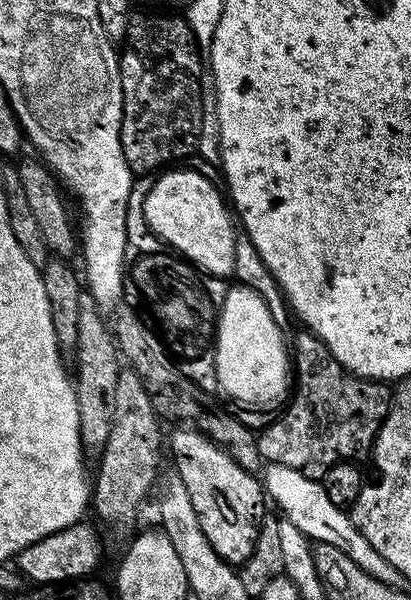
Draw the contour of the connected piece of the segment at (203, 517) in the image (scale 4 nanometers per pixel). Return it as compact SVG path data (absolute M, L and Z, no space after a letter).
M178 426L175 428L178 429L176 429L171 436L168 436L168 442L170 438L170 452L174 455L174 466L172 466L173 471L178 473L188 488L189 497L192 498L192 507L196 510L196 515L200 520L200 527L204 529L204 534L208 538L208 542L212 545L212 550L216 550L216 554L220 554L220 558L224 558L224 562L228 562L231 566L240 566L248 559L248 557L250 557L252 550L258 541L258 526L262 523L262 517L264 515L264 509L262 509L262 500L264 501L263 485L260 483L259 477L255 475L255 473L245 472L244 469L242 469L242 467L237 464L215 440L208 439L206 435L202 432L197 432L192 426Z

